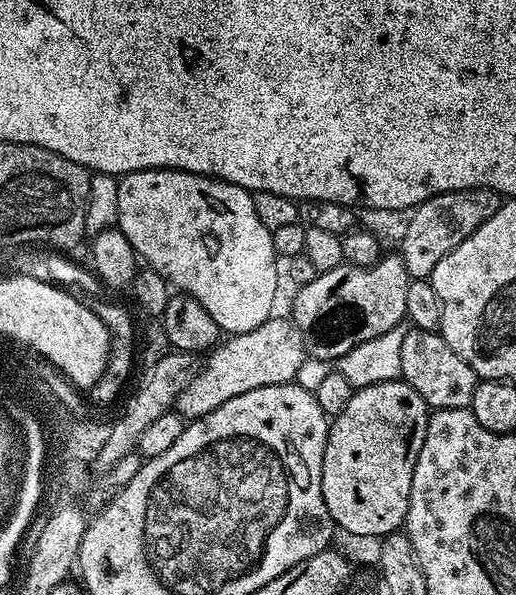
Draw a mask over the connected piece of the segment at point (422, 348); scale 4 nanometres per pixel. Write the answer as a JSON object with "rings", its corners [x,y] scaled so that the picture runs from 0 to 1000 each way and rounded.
{"rings":[[[793,550],[779,576],[777,625],[783,644],[795,647],[829,677],[831,687],[913,687],[926,644],[922,624],[878,588],[853,563],[816,551]]]}

